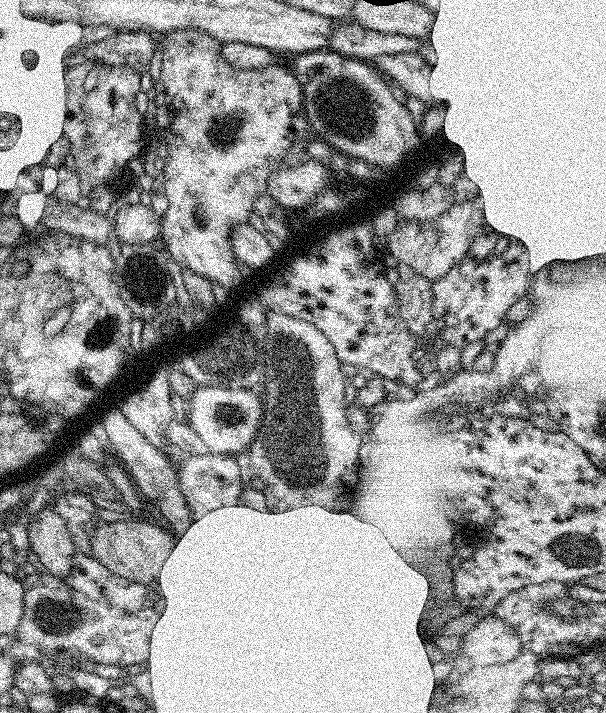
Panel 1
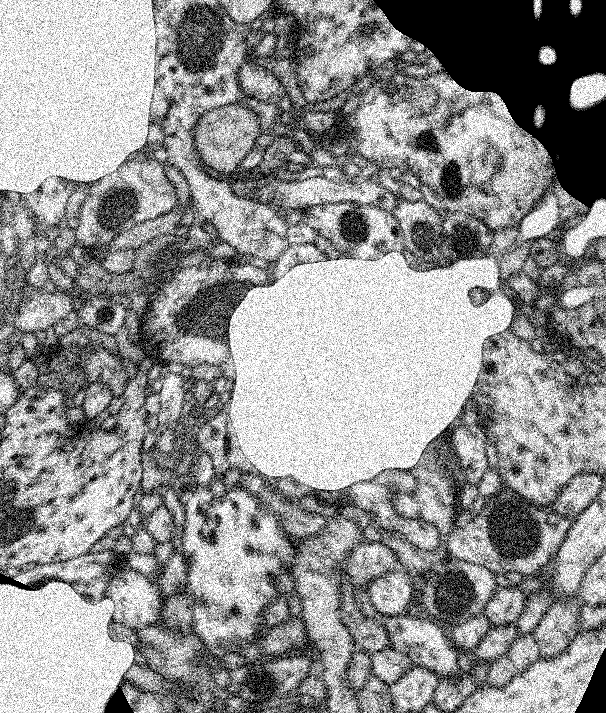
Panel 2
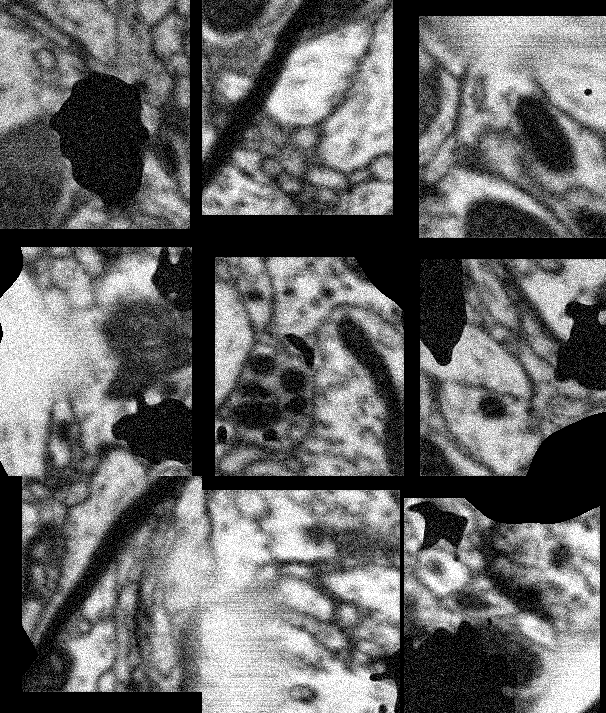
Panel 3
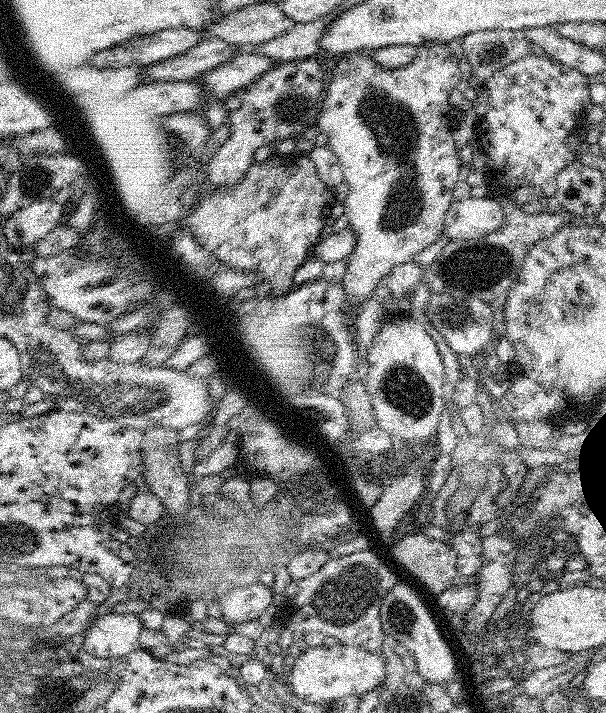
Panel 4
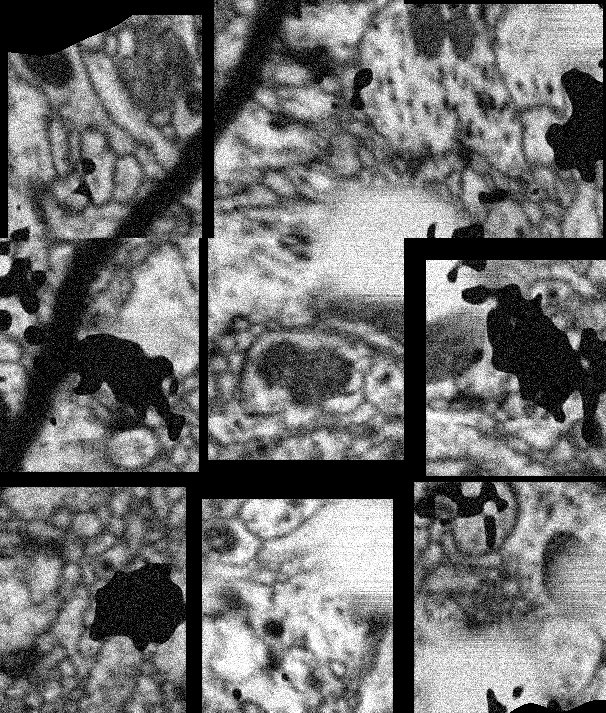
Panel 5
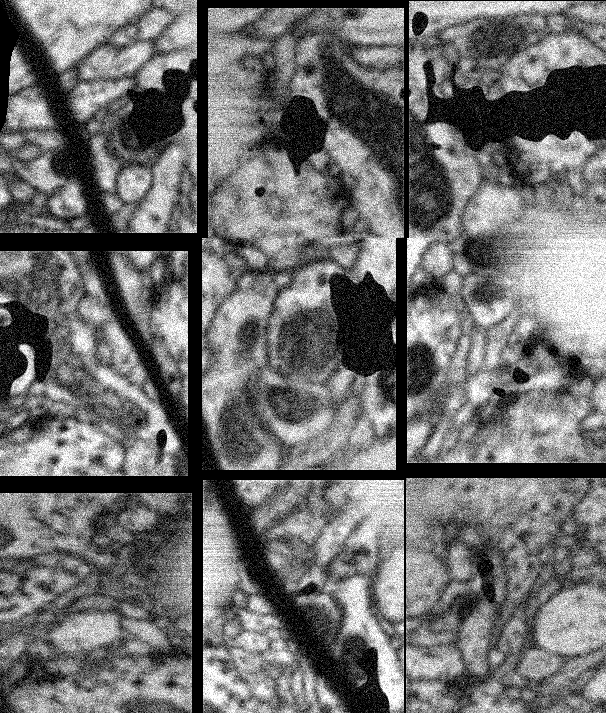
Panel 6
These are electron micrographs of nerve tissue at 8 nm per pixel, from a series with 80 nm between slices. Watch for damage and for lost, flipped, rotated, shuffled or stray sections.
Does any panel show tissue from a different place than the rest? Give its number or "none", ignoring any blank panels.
3

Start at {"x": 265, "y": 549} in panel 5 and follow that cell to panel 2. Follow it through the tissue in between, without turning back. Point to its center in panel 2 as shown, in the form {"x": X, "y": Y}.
{"x": 284, "y": 196}

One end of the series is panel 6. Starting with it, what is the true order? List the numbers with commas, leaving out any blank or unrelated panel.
6, 4, 1, 2, 5

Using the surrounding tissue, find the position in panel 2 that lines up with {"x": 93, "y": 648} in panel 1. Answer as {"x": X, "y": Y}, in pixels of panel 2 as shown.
{"x": 160, "y": 40}

